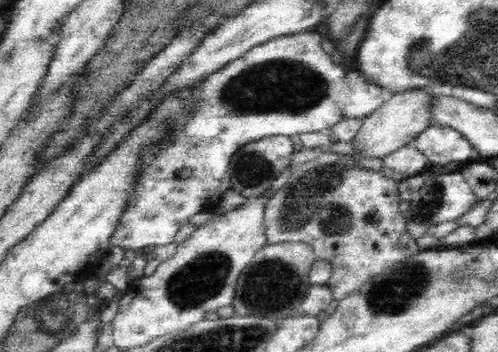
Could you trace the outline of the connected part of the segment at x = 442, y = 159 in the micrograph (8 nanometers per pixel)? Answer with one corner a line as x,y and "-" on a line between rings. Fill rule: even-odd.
433,124
417,134
416,144
430,164
437,167
450,161
468,164
466,160
482,158
478,147
464,133
442,124

